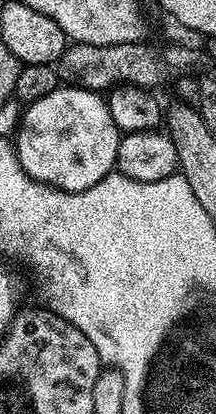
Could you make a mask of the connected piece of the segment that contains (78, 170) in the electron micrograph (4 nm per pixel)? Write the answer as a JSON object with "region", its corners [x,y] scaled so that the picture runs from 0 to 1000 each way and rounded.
{"region":[[[306,203],[106,266],[74,360],[83,394],[130,425],[208,449],[347,469],[426,454],[532,408],[556,316],[468,225]]]}

